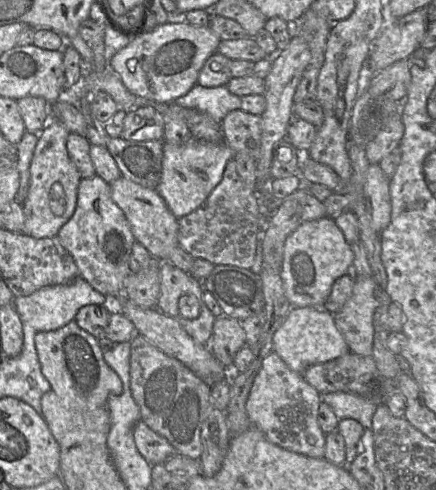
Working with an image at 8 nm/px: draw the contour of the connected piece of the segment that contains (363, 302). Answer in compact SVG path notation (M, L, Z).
M354 274L354 286L350 297L333 315L335 326L350 352L361 356L372 355L373 316L376 307L373 277Z

